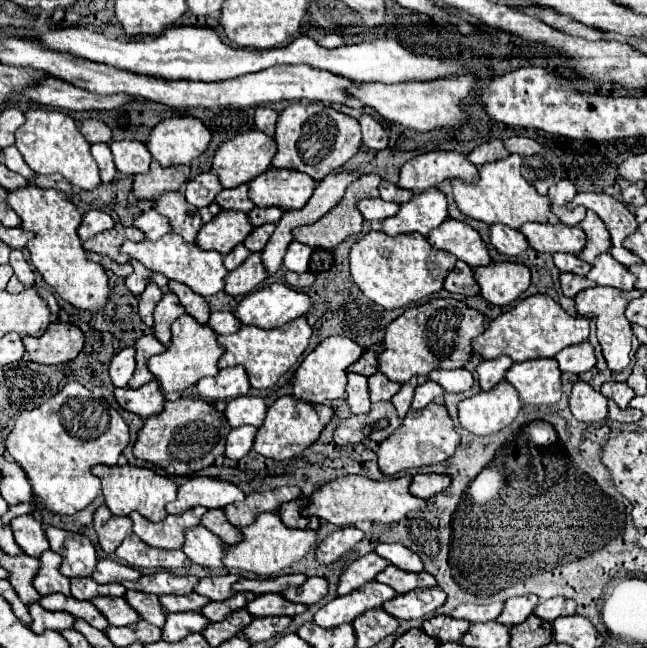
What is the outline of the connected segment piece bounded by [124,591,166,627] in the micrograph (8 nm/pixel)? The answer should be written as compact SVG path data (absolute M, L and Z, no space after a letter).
M126 591L124 597L130 603L130 607L142 615L144 621L148 621L156 627L164 627L166 615L164 615L164 609L158 601L158 595L148 595L142 591Z

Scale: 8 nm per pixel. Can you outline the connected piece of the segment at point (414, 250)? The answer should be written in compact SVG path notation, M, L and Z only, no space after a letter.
M368 231L350 249L352 279L356 281L356 285L366 297L370 297L374 303L386 309L404 307L428 297L430 293L440 291L454 263L456 257L444 251L434 249L434 257L432 257L432 247L428 239L420 233L392 237L386 235L384 231Z

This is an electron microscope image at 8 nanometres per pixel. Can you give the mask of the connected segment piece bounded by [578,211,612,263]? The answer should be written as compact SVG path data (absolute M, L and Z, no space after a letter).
M588 211L586 213L586 219L580 223L580 227L584 229L586 237L588 237L588 243L584 247L584 251L578 253L578 257L586 263L594 263L598 255L606 253L610 247L612 247L612 241L610 241L610 235L608 235L608 229L604 227L602 219L594 213L594 211Z

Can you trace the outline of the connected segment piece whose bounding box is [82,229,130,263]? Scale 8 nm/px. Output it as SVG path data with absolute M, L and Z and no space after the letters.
M112 229L112 231L102 231L100 235L84 241L82 247L86 251L96 251L100 255L108 255L116 263L128 263L130 257L124 255L124 253L120 253L120 245L122 243L124 243L124 235L118 233L116 229Z

